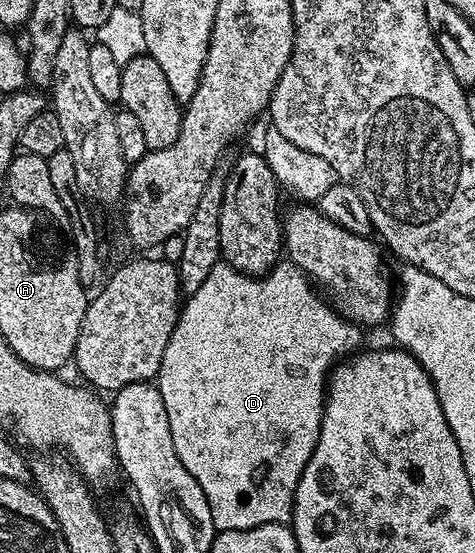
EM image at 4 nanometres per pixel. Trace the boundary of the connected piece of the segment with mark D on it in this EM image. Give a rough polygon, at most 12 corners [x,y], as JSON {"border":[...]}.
{"border":[[221,261],[157,386],[216,532],[291,522],[364,334]]}

